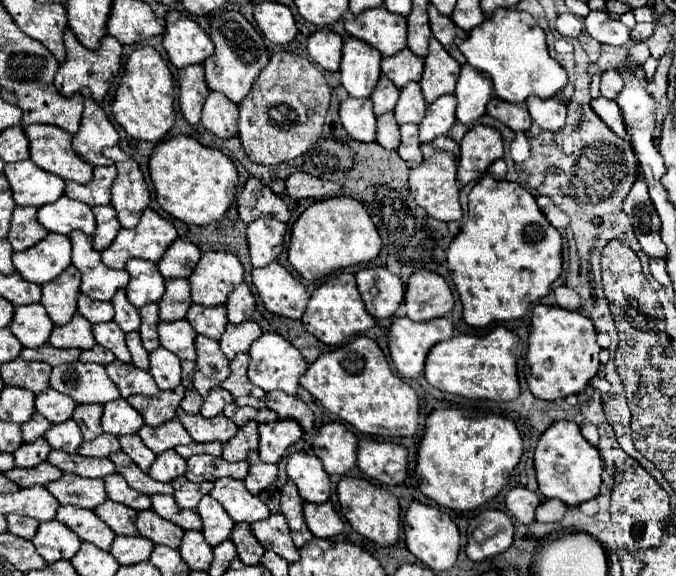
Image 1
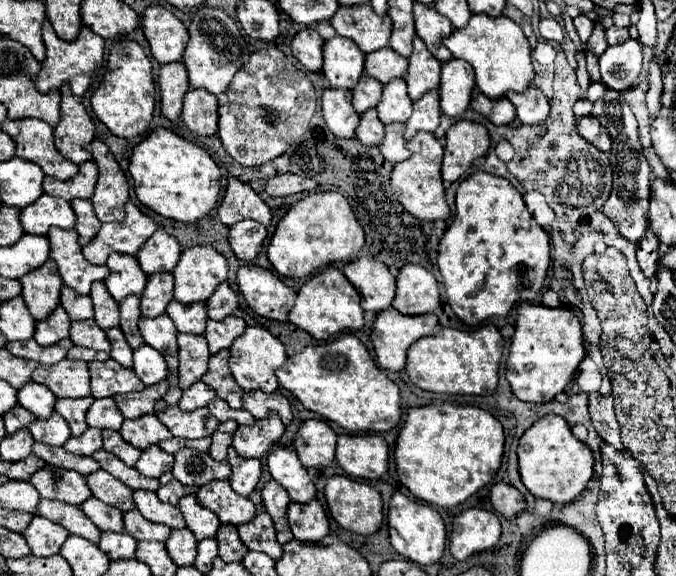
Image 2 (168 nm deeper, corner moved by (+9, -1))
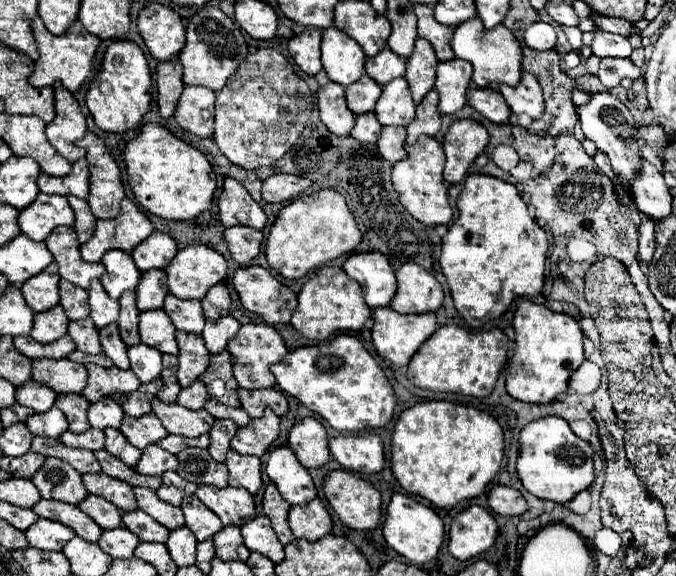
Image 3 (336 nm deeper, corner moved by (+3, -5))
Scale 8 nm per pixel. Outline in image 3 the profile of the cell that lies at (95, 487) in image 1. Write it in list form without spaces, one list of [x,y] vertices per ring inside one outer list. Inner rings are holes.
[[[47,458],[45,464],[33,474],[31,482],[41,492],[41,498],[67,504],[79,504],[89,494],[81,482],[81,474],[59,458]]]

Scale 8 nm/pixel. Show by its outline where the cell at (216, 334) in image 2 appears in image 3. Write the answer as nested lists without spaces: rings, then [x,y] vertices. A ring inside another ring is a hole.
[[[231,314],[229,316],[223,316],[219,320],[205,320],[205,328],[201,332],[201,338],[205,340],[205,348],[211,354],[225,350],[227,340],[231,336],[235,336],[235,332],[239,330],[239,326],[241,324]]]

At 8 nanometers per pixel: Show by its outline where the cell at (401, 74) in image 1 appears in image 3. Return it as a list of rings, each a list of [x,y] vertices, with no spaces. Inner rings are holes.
[[[389,48],[381,50],[377,56],[365,60],[365,72],[381,86],[391,82],[393,78],[401,78],[405,68],[405,60],[395,56]]]

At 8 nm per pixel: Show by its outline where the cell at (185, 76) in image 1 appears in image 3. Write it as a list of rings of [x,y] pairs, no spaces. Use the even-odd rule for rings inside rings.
[[[177,58],[159,62],[157,66],[157,104],[159,104],[159,114],[163,118],[173,116],[177,108],[177,100],[183,92],[183,68]]]

